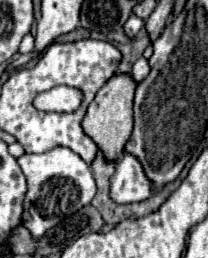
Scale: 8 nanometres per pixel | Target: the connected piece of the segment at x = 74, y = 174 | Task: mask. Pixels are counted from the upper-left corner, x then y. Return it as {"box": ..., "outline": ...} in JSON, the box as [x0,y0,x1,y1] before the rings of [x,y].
{"box":[18,146,96,238],"outline":[[[58,146],[44,154],[22,154],[18,158],[18,164],[28,180],[22,224],[32,232],[34,238],[40,238],[48,228],[56,226],[62,218],[90,204],[90,200],[96,194],[96,184],[90,166],[70,148]]]}

